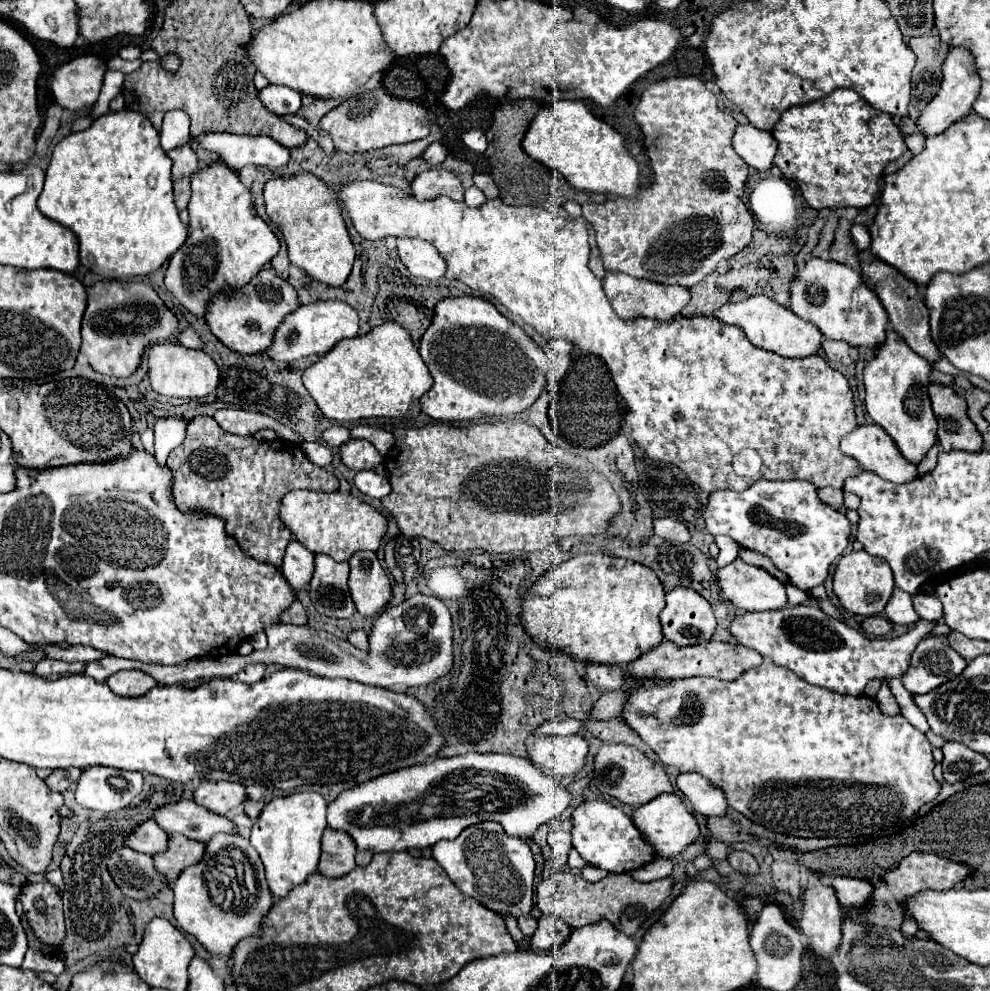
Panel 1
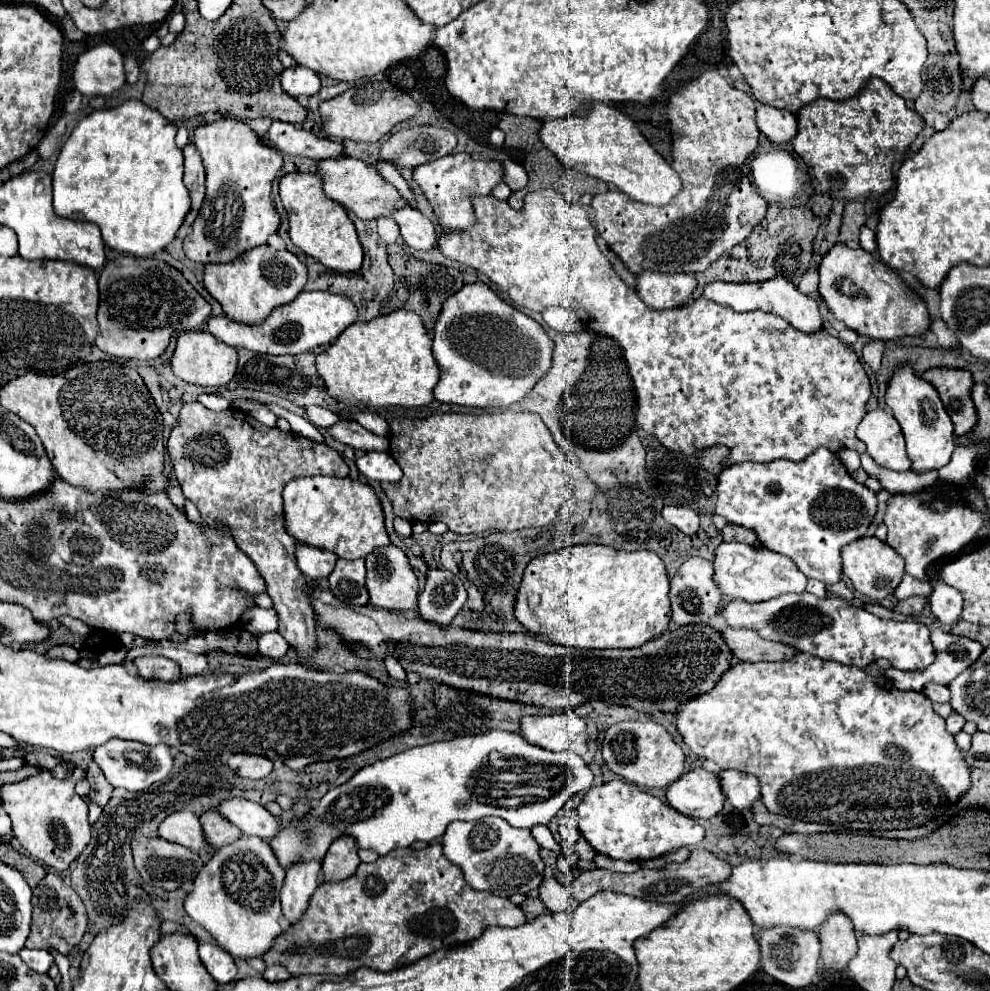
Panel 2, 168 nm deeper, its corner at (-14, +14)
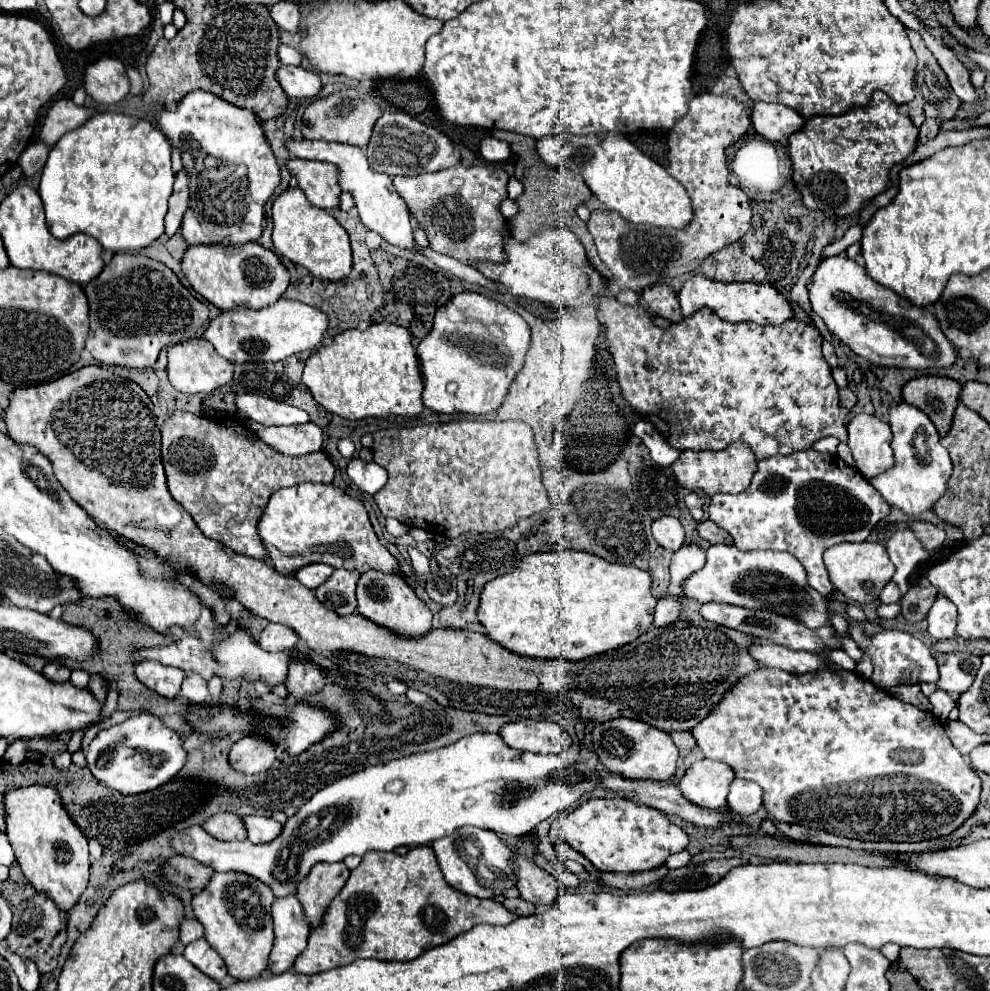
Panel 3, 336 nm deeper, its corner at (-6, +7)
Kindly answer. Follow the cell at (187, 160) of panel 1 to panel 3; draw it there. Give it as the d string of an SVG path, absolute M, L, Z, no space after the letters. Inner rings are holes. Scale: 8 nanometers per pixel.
M181 169L175 175L173 193L169 197L169 211L165 217L165 233L169 237L181 227L181 219L187 209L189 209L189 175L185 169Z

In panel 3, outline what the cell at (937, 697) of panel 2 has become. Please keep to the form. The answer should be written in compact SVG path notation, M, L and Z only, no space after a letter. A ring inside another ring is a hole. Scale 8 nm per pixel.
M935 691L935 693L931 693L929 701L931 701L931 705L933 705L933 715L935 715L939 721L947 723L947 715L949 715L951 709L955 707L955 699L953 699L951 695L943 693L943 691Z

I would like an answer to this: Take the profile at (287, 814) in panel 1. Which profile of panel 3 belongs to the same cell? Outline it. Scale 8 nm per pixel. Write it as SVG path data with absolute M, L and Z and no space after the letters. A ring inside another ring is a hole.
M295 893L275 899L271 907L275 925L275 945L269 955L269 971L281 975L291 969L295 957L305 949L309 939L309 919Z

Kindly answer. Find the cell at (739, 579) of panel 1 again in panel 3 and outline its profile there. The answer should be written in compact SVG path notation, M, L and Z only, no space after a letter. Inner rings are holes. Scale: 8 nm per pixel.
M711 545L707 549L705 567L691 575L685 593L697 603L729 603L747 609L771 609L773 613L787 613L799 617L813 627L829 625L827 601L807 585L803 565L779 551L739 551L735 545Z

